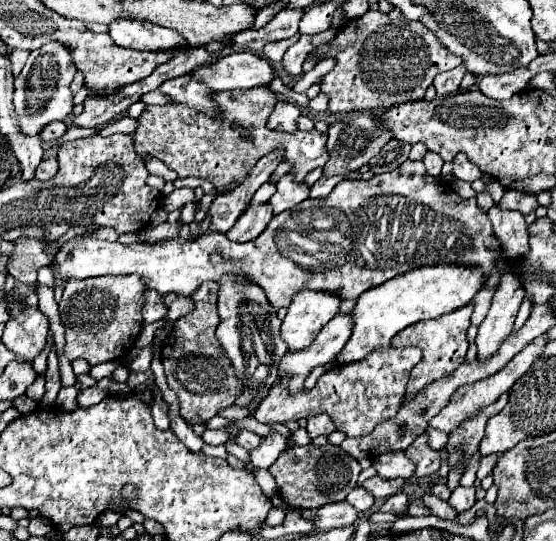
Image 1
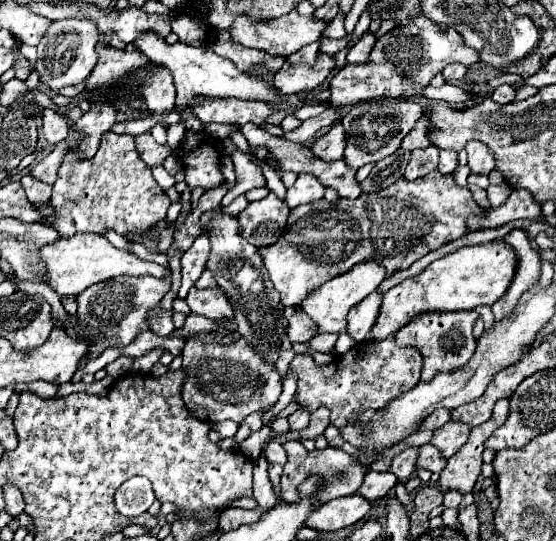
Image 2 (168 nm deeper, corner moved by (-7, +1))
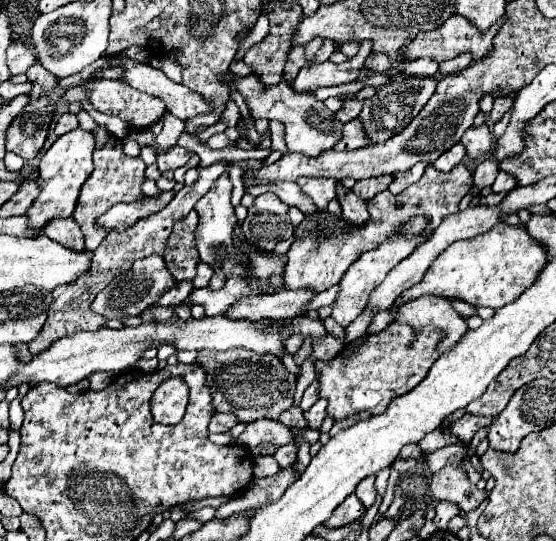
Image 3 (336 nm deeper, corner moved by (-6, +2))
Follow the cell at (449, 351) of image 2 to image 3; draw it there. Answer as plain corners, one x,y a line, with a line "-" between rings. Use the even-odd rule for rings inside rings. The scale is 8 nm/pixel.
424,295
404,303
396,315
396,321
412,325
412,327
426,327
434,325
444,331
444,337
438,345
440,353
452,349
460,337
468,331
466,321
452,309
450,301
436,295

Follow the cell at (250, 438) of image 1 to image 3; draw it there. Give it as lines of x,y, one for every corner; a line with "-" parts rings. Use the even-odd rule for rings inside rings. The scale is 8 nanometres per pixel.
292,441
292,443
288,443
288,445
278,447
274,459
276,459
278,465
284,469
284,467
290,467
292,463
296,463
296,453
298,453
298,443

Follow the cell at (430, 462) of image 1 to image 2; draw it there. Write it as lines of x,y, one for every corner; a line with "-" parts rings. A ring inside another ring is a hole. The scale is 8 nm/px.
447,422
445,426
437,428
431,438
431,446
437,446
441,450
443,458
451,458
465,442
469,436
469,426
461,422

